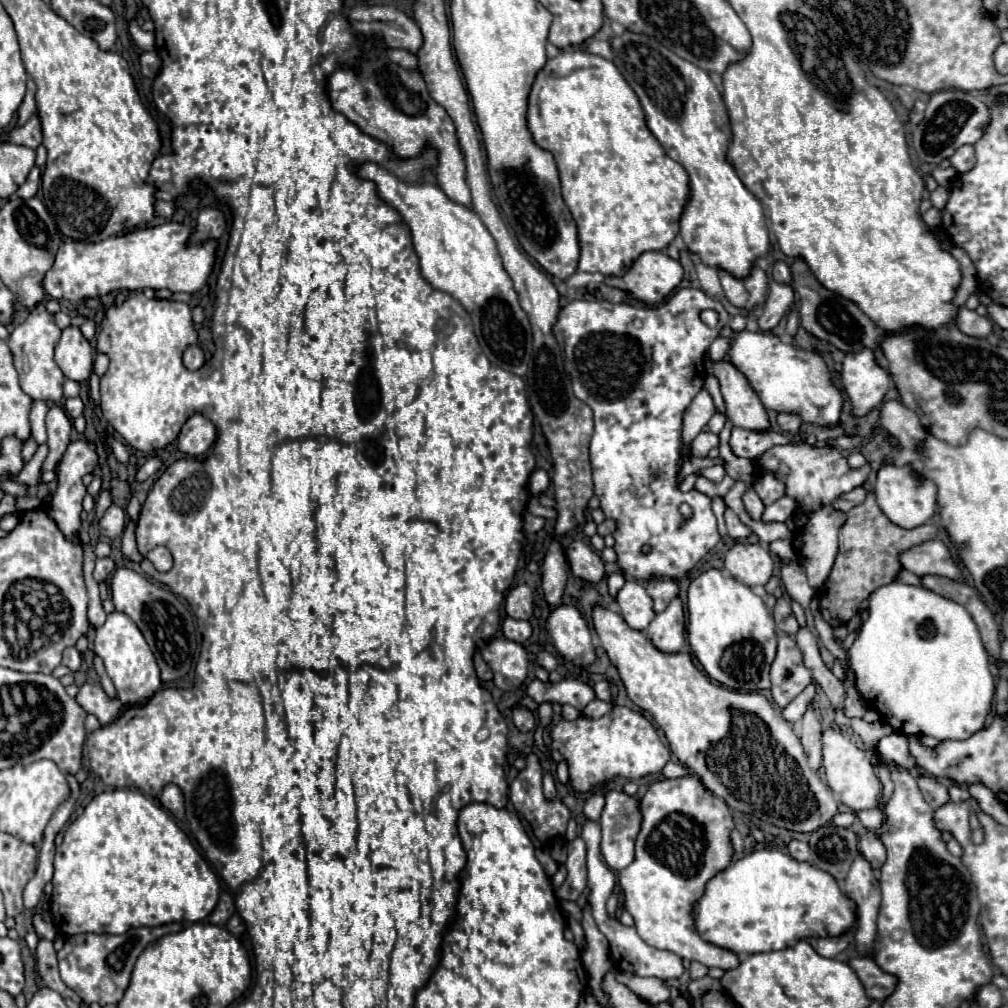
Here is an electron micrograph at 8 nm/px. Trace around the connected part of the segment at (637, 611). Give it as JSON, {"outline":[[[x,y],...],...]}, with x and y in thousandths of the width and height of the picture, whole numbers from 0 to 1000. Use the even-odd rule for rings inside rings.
{"outline":[[[624,573],[610,595],[614,599],[616,611],[628,625],[642,625],[642,621],[650,613],[650,605],[646,591],[640,587],[636,577]]]}

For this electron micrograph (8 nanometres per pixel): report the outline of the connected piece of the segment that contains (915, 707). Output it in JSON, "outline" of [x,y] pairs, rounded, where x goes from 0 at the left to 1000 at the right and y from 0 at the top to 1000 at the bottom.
{"outline":[[[884,577],[864,589],[864,605],[854,619],[842,645],[848,681],[874,712],[900,730],[926,730],[930,734],[957,734],[971,726],[985,702],[987,675],[981,667],[981,651],[973,637],[963,609],[945,595],[939,595],[916,581]]]}

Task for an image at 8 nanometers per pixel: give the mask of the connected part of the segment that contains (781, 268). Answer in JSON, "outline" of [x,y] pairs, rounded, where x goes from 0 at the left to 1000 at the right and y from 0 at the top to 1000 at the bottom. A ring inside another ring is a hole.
{"outline":[[[769,260],[767,276],[769,276],[769,280],[773,280],[773,282],[785,282],[785,270],[783,270],[783,264],[781,264],[779,260]]]}

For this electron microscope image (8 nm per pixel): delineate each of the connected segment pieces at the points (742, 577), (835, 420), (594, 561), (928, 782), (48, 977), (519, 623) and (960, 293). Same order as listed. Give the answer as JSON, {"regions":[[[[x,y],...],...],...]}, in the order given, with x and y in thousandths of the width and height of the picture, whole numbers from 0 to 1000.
{"regions":[[[[731,538],[719,552],[719,563],[741,581],[761,579],[767,571],[767,556],[753,540]]],[[[719,325],[715,333],[727,335],[723,345],[723,357],[741,373],[745,385],[751,389],[753,397],[761,407],[789,411],[797,417],[797,421],[813,425],[830,425],[834,421],[836,391],[826,381],[824,367],[813,349],[781,341],[769,331],[755,331],[743,327],[727,331],[723,325]]],[[[568,536],[563,542],[563,556],[564,556],[566,567],[582,577],[592,579],[600,571],[598,556],[578,536]]],[[[918,768],[910,770],[910,780],[916,786],[918,796],[924,802],[932,802],[932,800],[936,800],[941,794],[939,780],[936,776],[932,776],[930,772],[926,772],[926,770],[918,770]]],[[[39,933],[37,938],[37,954],[39,954],[39,966],[43,970],[43,976],[55,984],[59,984],[63,990],[70,990],[74,994],[80,996],[80,990],[70,984],[70,980],[66,980],[63,976],[63,972],[59,970],[59,962],[57,962],[57,946],[53,942],[53,937],[49,933]]],[[[501,613],[501,615],[499,615],[499,629],[501,629],[503,635],[509,635],[509,637],[519,639],[519,637],[527,631],[527,621],[525,621],[525,617],[521,617],[521,615]]],[[[945,244],[945,246],[947,246],[947,250],[943,250],[943,252],[953,262],[953,272],[955,272],[955,280],[953,280],[953,284],[951,284],[951,288],[949,288],[947,296],[945,296],[945,302],[953,304],[969,288],[969,274],[967,274],[967,266],[965,266],[965,260],[961,258],[961,254],[949,244]]]]}

